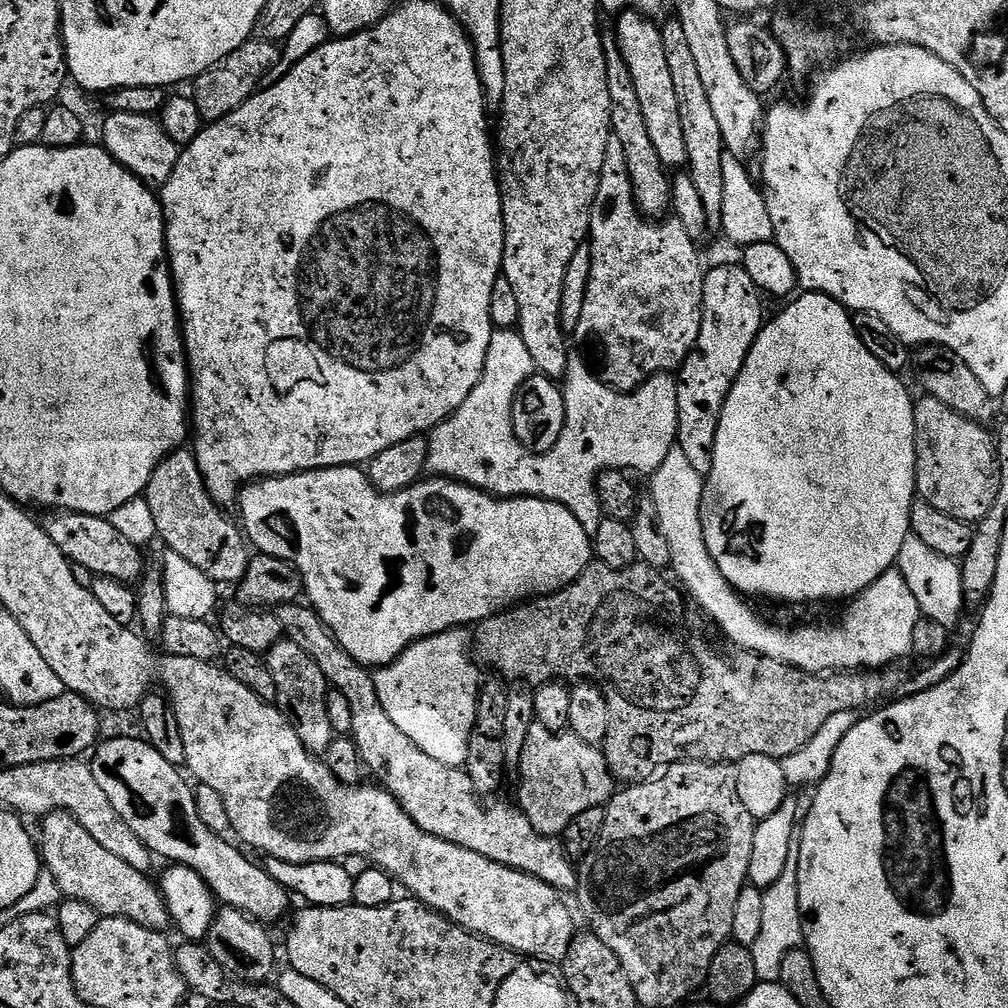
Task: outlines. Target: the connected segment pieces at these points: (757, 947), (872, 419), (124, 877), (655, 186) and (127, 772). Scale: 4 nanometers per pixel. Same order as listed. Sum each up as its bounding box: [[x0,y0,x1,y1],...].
[[752,845,804,984],[702,292,918,604],[38,812,170,932],[604,35,672,218],[90,736,290,926]]

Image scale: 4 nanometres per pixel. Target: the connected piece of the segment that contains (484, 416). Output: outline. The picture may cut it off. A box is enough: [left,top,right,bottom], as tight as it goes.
[427,330,678,537]

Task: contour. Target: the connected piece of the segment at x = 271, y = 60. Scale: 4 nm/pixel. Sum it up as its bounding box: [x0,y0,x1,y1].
[190,39,281,122]

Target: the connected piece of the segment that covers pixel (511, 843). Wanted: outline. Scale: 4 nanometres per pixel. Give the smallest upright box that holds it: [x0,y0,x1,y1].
[278,602,578,894]

